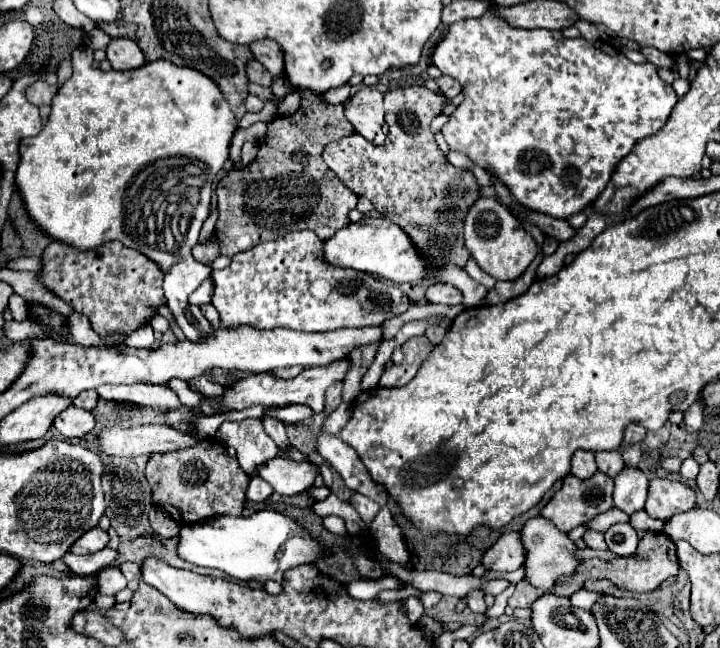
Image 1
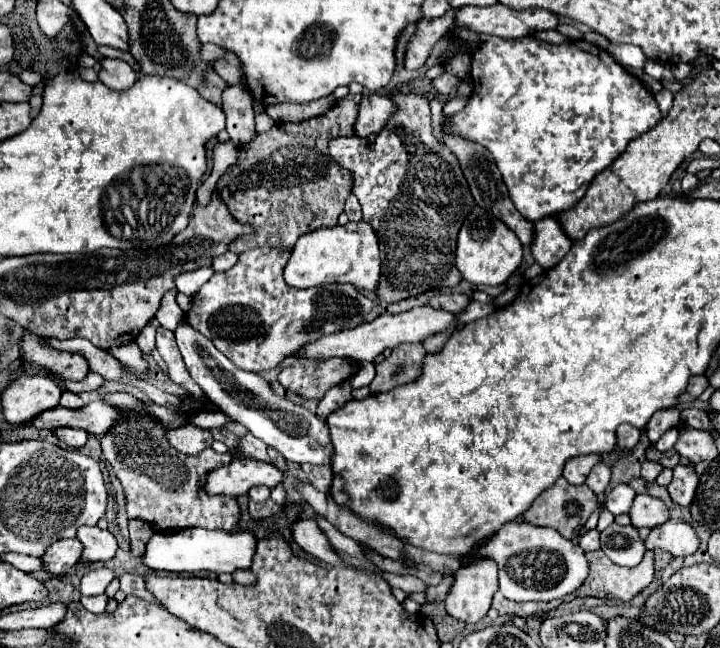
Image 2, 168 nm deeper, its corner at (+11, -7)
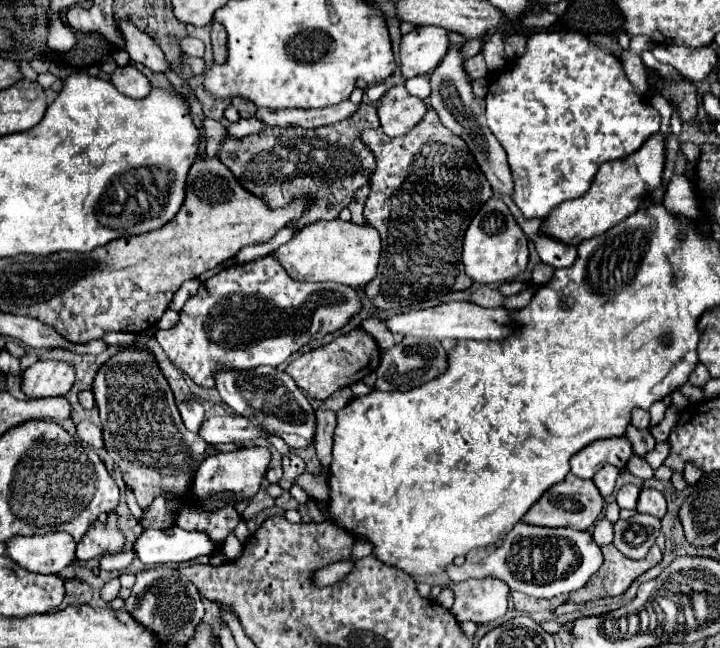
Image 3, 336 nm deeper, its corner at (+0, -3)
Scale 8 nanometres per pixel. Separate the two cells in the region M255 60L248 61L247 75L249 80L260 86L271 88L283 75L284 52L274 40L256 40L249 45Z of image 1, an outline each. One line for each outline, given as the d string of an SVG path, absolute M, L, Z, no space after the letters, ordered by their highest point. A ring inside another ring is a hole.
M256 40L249 45L249 50L253 53L255 60L265 66L273 79L278 81L283 75L282 67L284 63L284 52L281 51L280 44L274 40Z
M258 60L248 61L247 75L252 83L263 87L268 86L268 88L271 88L273 83L275 83L272 73L269 73L267 68Z

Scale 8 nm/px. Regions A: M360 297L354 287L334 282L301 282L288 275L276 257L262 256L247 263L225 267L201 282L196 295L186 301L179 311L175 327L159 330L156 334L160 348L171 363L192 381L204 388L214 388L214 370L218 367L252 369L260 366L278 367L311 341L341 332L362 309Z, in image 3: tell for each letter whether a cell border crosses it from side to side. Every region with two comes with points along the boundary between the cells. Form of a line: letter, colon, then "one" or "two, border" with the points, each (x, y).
A: one

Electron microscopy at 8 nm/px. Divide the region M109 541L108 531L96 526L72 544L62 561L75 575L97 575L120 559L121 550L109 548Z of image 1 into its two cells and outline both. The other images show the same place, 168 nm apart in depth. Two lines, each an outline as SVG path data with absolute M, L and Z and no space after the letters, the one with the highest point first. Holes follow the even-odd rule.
M96 526L78 538L70 547L70 552L77 555L94 554L108 547L109 541L110 535L108 535L108 531Z
M109 547L90 555L77 555L73 552L66 552L62 561L68 566L75 575L88 576L97 575L104 568L115 565L117 559L120 559L121 550Z

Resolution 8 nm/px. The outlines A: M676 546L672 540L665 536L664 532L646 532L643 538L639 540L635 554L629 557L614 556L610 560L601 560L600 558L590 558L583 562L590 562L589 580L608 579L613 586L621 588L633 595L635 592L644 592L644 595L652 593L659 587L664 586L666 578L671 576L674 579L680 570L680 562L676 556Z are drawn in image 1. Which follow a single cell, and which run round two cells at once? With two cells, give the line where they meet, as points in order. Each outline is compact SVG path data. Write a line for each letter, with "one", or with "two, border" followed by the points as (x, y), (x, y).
A: one

